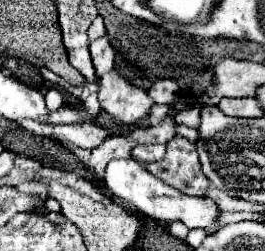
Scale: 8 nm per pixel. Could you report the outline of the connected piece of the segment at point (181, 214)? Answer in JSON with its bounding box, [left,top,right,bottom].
[104,158,220,234]

